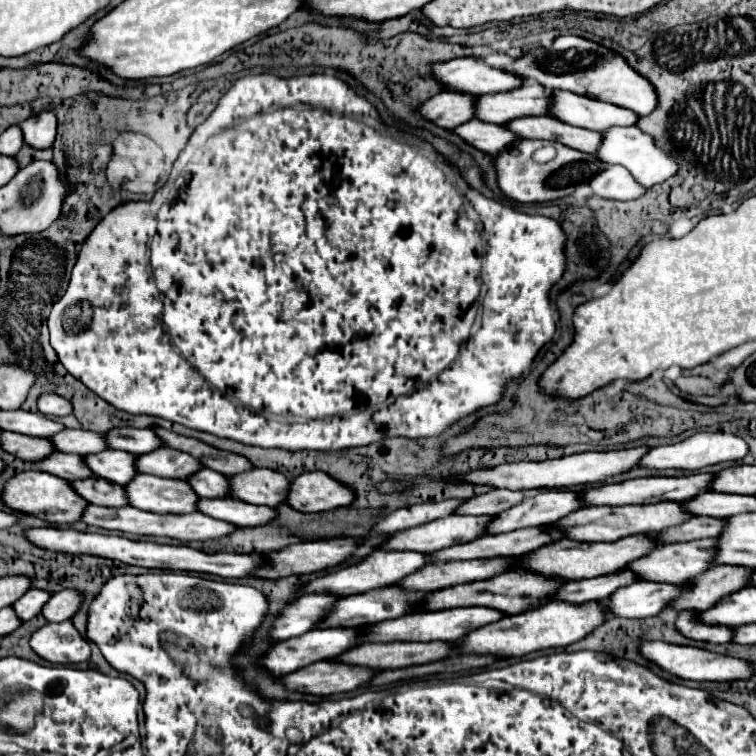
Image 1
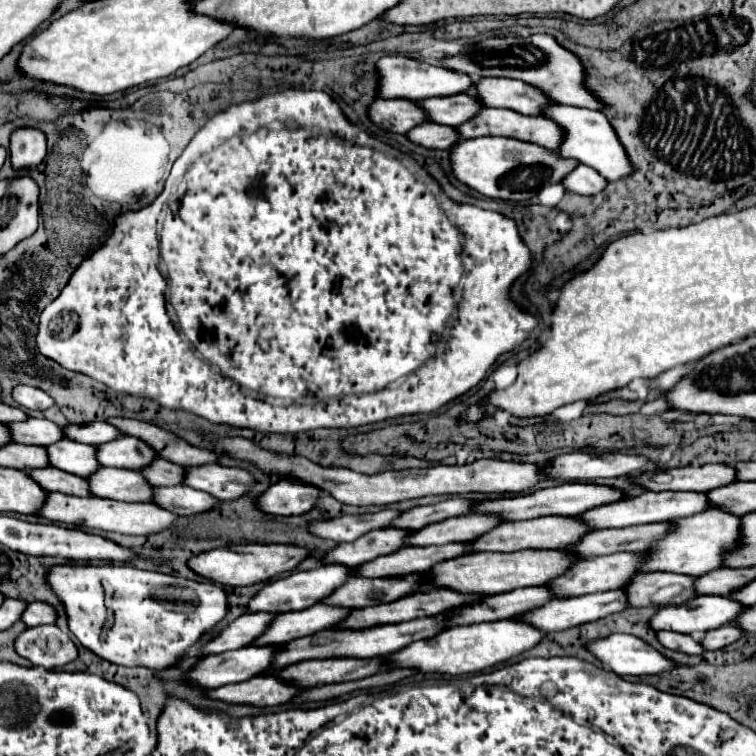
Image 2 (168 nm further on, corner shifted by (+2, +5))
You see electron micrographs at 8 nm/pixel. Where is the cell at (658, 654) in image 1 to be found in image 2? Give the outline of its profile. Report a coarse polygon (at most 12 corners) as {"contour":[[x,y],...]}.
{"contour":[[610,634],[588,648],[620,676],[680,666],[648,642]]}

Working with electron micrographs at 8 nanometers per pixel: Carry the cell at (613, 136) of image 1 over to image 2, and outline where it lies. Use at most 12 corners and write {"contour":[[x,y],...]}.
{"contour":[[550,106],[564,130],[560,156],[608,180],[632,174],[624,146],[600,110]]}

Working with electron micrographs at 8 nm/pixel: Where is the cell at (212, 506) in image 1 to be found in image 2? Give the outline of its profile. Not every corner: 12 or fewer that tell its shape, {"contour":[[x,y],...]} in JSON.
{"contour":[[158,486],[158,506],[182,516],[220,506],[190,486]]}

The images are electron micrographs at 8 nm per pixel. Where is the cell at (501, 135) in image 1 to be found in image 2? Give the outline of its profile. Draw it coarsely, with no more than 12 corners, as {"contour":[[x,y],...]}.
{"contour":[[424,122],[406,134],[414,144],[450,150],[460,142],[452,126]]}

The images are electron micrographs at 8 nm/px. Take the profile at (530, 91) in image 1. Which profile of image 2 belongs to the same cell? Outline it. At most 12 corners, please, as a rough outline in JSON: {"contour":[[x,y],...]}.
{"contour":[[476,94],[420,102],[430,122],[462,126],[484,108]]}

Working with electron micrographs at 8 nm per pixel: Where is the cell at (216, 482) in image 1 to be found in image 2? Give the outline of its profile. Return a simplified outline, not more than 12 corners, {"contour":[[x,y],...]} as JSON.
{"contour":[[156,460],[140,472],[154,486],[182,486],[184,466]]}

